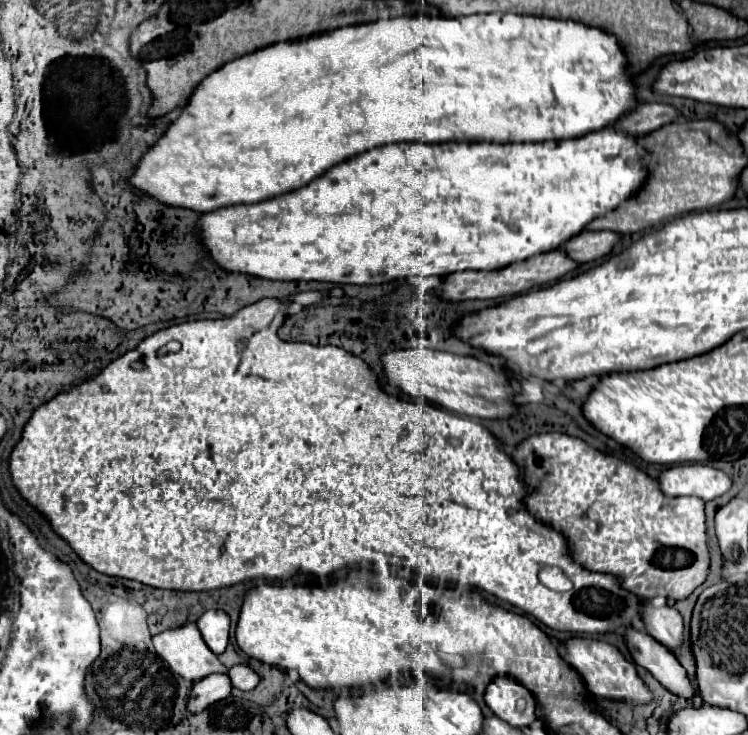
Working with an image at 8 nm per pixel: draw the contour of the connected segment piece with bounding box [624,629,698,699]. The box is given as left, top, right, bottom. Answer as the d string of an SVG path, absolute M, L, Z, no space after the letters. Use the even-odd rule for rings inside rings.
M628 629L624 637L636 665L648 669L674 695L682 699L696 697L696 683L688 677L688 671L680 665L670 649L638 629Z

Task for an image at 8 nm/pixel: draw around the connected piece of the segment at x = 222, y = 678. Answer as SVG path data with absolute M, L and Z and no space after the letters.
M222 673L208 675L206 679L200 679L192 687L192 697L188 701L188 709L202 711L216 701L226 699L230 693L232 693L232 683L230 683L228 675L222 675Z

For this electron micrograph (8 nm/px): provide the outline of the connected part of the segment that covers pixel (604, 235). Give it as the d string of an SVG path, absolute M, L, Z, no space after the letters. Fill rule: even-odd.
M582 231L582 235L572 237L564 251L578 263L590 263L602 257L608 257L614 245L620 243L620 235L612 231Z

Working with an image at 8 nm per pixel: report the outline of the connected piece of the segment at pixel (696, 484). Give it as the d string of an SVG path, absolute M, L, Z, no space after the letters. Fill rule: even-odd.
M702 463L673 465L658 479L660 479L662 491L670 497L696 495L704 501L712 501L732 489L730 475Z

